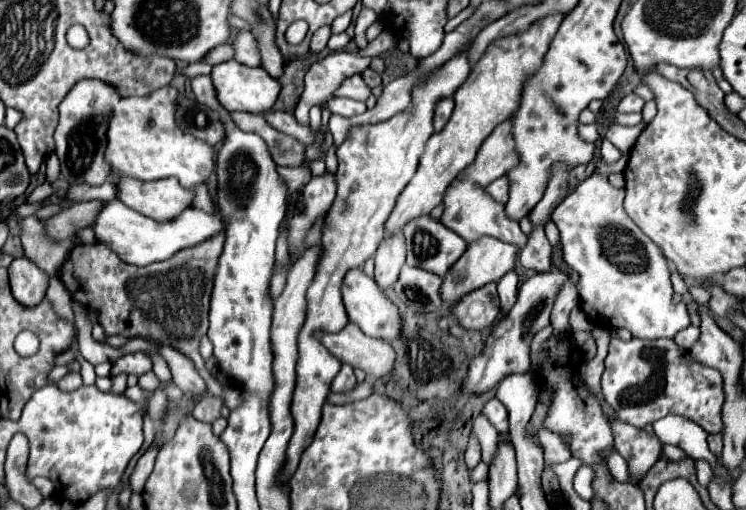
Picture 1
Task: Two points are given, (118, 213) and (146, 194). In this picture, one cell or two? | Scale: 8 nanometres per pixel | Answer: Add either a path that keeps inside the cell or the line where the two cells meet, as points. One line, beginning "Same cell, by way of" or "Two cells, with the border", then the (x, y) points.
Two cells, with the border (118, 198), (124, 204), (127, 204), (127, 207), (131, 207), (131, 209), (151, 217), (155, 221), (175, 220), (175, 217), (180, 215)

